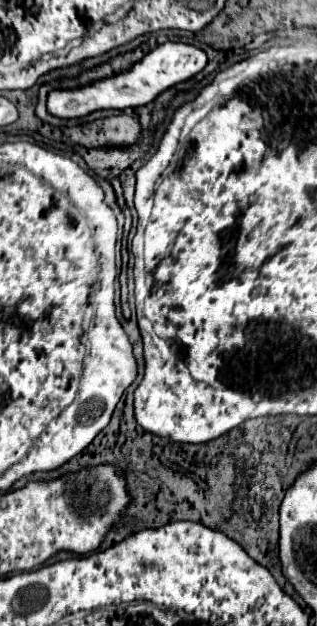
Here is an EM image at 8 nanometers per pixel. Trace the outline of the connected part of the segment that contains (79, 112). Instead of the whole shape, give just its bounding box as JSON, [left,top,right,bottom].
[47,43,206,119]

